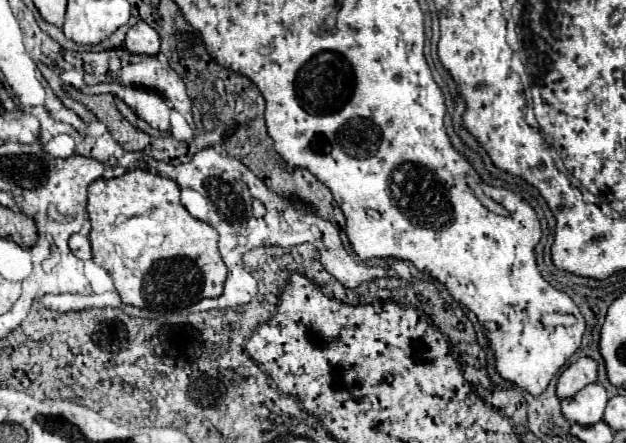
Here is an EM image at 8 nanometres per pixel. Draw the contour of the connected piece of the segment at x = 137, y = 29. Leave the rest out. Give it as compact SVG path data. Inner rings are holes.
M138 21L128 29L124 47L136 55L158 55L160 37L146 21Z

